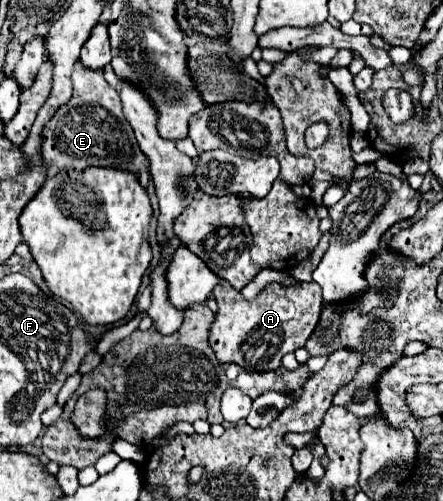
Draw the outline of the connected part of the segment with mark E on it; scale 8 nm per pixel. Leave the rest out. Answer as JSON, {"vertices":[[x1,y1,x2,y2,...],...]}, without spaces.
{"vertices":[[79,63,73,71,73,97,59,107,57,115,43,129,43,159,47,167,55,163,59,169,69,165,77,171,85,167,113,167,139,173,141,165,149,165,121,111,119,93,107,85,99,71,85,71]]}

